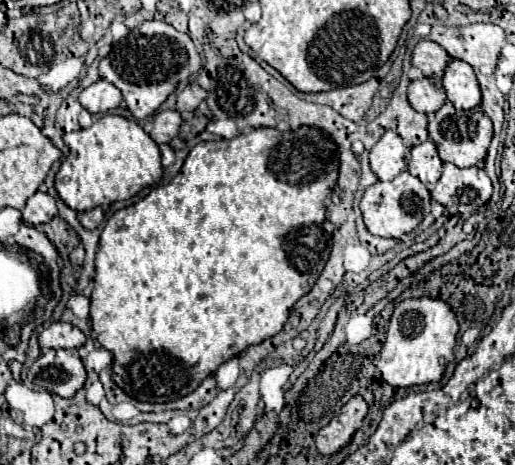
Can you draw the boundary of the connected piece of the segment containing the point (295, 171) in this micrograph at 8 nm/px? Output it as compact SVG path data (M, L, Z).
M262 127L252 133L238 135L230 141L216 139L198 143L186 157L180 173L164 187L152 189L144 199L116 211L100 233L100 247L96 253L96 275L90 297L90 323L96 341L112 353L112 381L132 399L146 403L168 403L192 393L208 375L222 363L240 355L252 345L258 345L284 327L294 303L310 293L330 257L330 237L334 225L324 215L324 199L338 179L336 145L314 127L300 127L282 133L278 129Z

